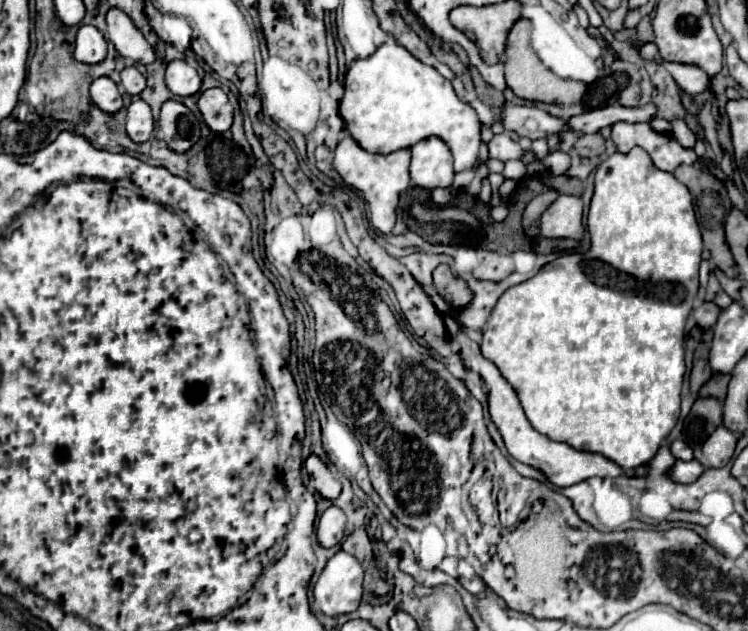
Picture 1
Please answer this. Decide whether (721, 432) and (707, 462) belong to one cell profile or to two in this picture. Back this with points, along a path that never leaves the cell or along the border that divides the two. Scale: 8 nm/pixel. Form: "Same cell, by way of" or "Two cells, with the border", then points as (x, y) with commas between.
Same cell, by way of (719, 447)

